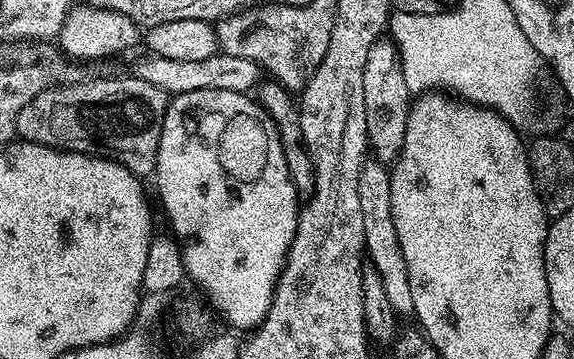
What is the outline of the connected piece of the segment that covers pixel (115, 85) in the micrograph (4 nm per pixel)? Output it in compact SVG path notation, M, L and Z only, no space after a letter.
M126 74L119 80L82 80L79 84L62 84L59 88L51 86L36 94L36 98L20 110L20 118L16 118L16 133L28 144L46 144L50 148L61 148L63 152L105 156L123 164L133 176L146 178L156 166L167 103L168 93L133 74Z

